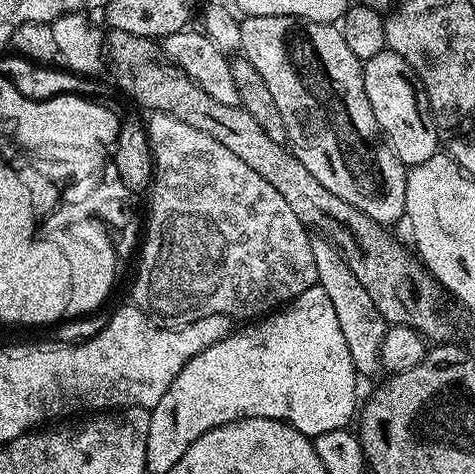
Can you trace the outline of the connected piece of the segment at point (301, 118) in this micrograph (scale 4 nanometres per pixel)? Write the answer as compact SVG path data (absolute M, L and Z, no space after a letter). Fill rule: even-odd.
M246 16L240 23L240 42L241 55L252 62L260 78L264 78L284 117L289 147L294 156L304 162L308 174L312 174L324 190L332 190L332 194L344 198L344 202L356 206L356 210L368 214L377 224L394 226L398 219L401 221L406 214L408 168L379 129L368 94L364 94L363 61L348 50L341 27L337 23L321 24L295 16Z

